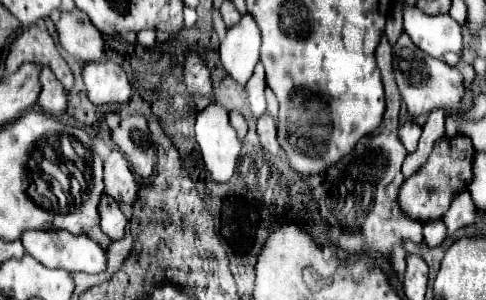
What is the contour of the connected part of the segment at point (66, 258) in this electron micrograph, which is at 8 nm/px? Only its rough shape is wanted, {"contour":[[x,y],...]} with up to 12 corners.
{"contour":[[26,230],[26,254],[46,268],[100,274],[106,252],[86,234]]}

